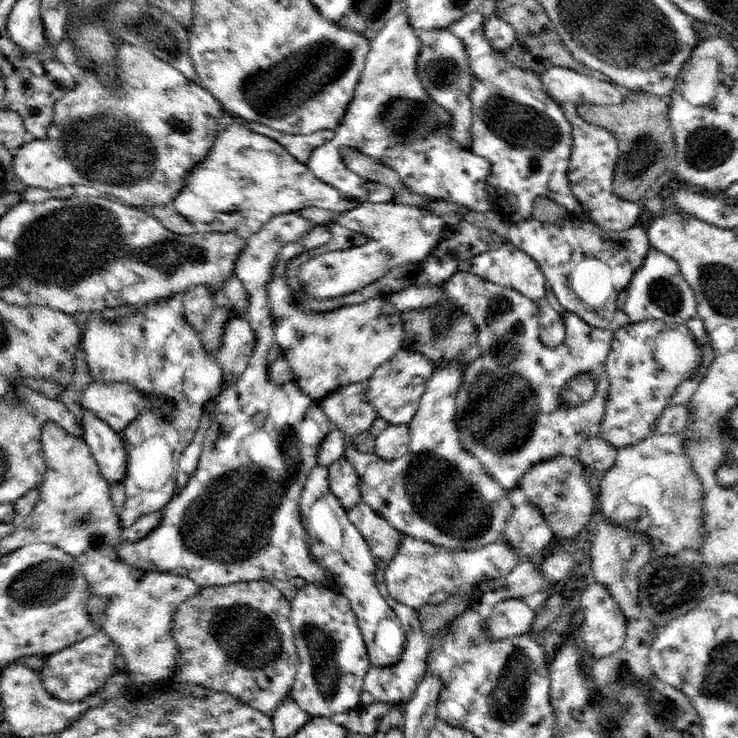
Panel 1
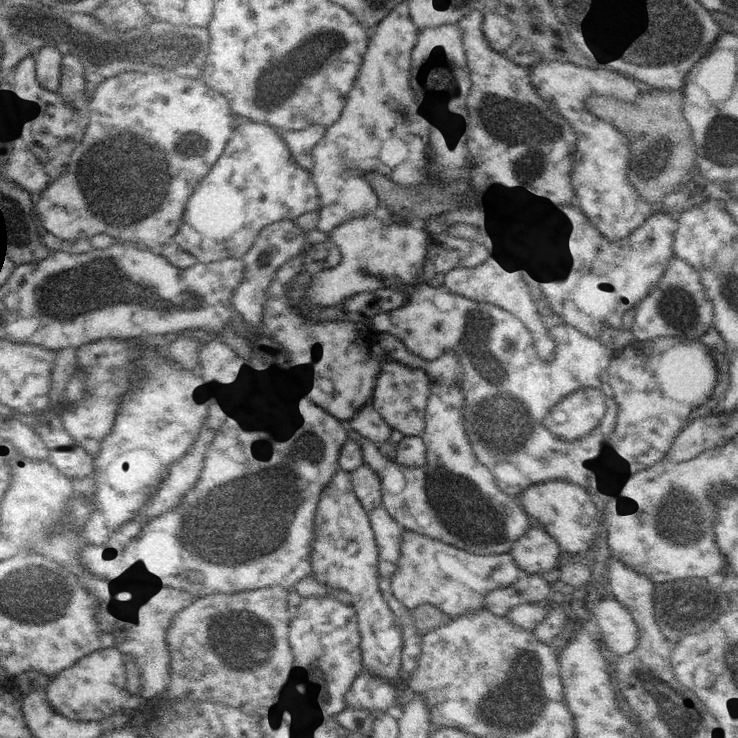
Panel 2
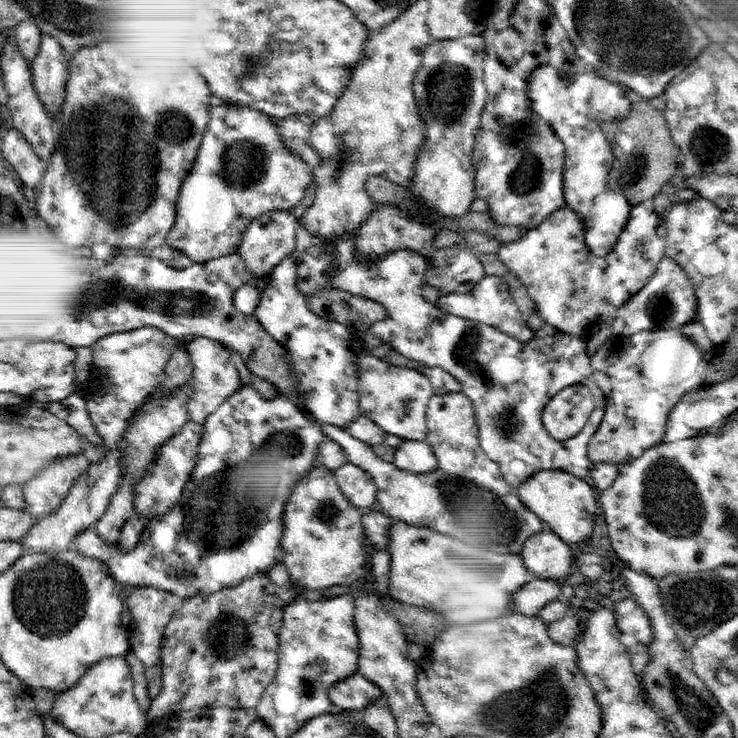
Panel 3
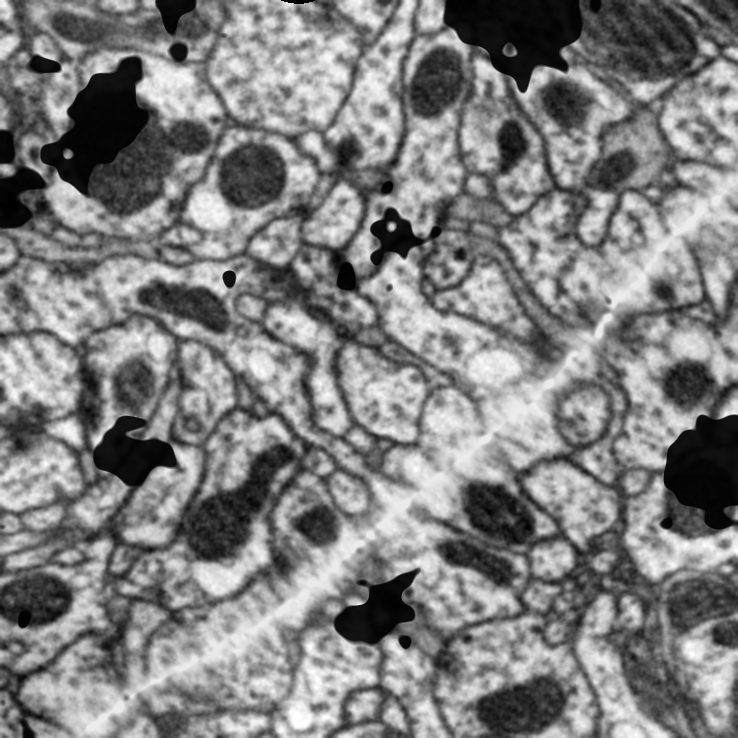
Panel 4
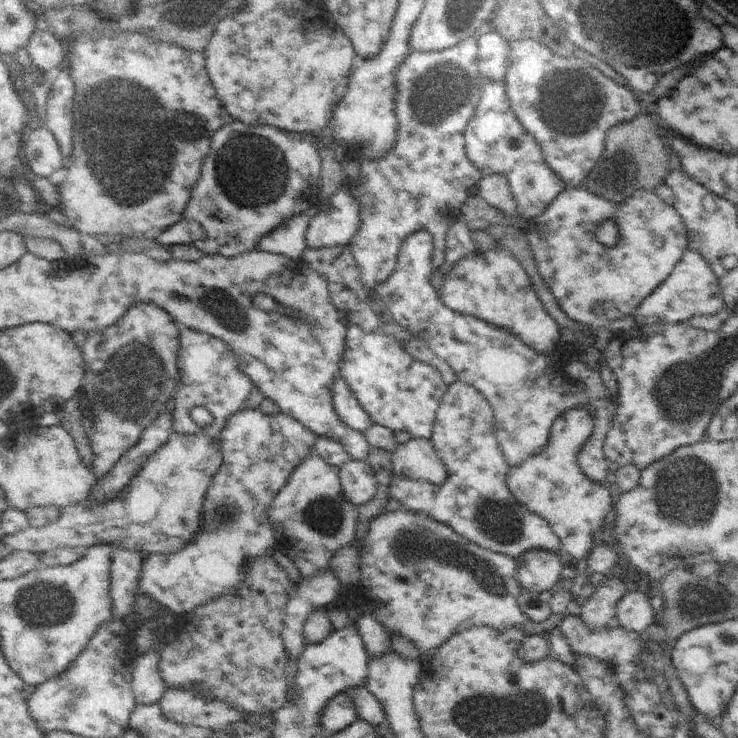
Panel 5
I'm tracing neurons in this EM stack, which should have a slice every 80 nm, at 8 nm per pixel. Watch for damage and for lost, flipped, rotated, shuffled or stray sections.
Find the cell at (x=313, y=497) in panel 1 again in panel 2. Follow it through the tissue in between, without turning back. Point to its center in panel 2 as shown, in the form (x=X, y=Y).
(x=345, y=553)

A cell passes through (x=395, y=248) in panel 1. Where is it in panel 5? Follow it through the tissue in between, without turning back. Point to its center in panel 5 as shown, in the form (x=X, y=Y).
(x=529, y=390)

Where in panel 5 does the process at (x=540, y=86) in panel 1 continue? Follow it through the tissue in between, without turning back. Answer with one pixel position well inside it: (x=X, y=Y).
(x=496, y=144)

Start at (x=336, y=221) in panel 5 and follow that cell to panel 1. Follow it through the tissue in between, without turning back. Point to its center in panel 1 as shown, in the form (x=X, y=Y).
(x=392, y=121)

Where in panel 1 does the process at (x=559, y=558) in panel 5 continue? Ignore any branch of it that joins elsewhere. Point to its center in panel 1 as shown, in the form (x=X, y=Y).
(x=528, y=533)

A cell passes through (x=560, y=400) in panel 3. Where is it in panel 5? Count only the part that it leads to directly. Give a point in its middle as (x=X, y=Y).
(x=550, y=484)

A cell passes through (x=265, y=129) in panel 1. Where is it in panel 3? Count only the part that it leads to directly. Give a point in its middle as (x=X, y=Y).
(x=295, y=132)

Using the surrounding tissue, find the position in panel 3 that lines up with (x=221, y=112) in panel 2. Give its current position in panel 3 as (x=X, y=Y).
(x=202, y=90)

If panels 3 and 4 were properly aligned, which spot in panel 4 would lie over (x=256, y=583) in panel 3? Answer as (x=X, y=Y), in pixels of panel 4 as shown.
(x=257, y=602)

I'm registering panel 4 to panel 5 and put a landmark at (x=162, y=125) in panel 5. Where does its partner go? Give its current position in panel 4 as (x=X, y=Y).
(x=164, y=130)

